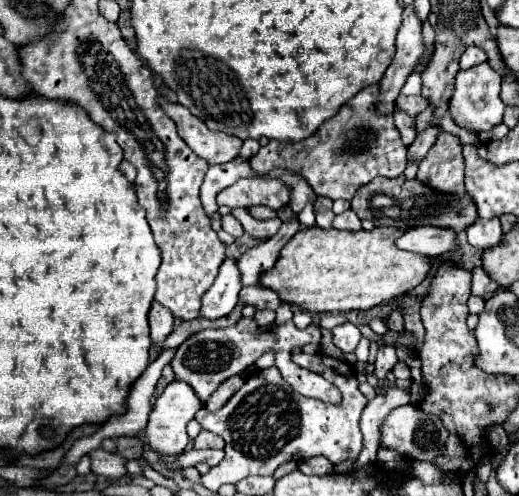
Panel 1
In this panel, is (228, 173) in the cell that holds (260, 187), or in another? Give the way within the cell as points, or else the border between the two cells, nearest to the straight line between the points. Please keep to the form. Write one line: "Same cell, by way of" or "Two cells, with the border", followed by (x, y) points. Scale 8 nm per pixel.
Two cells, with the border (219, 207), (216, 198), (224, 188), (232, 186), (238, 180), (258, 176)

